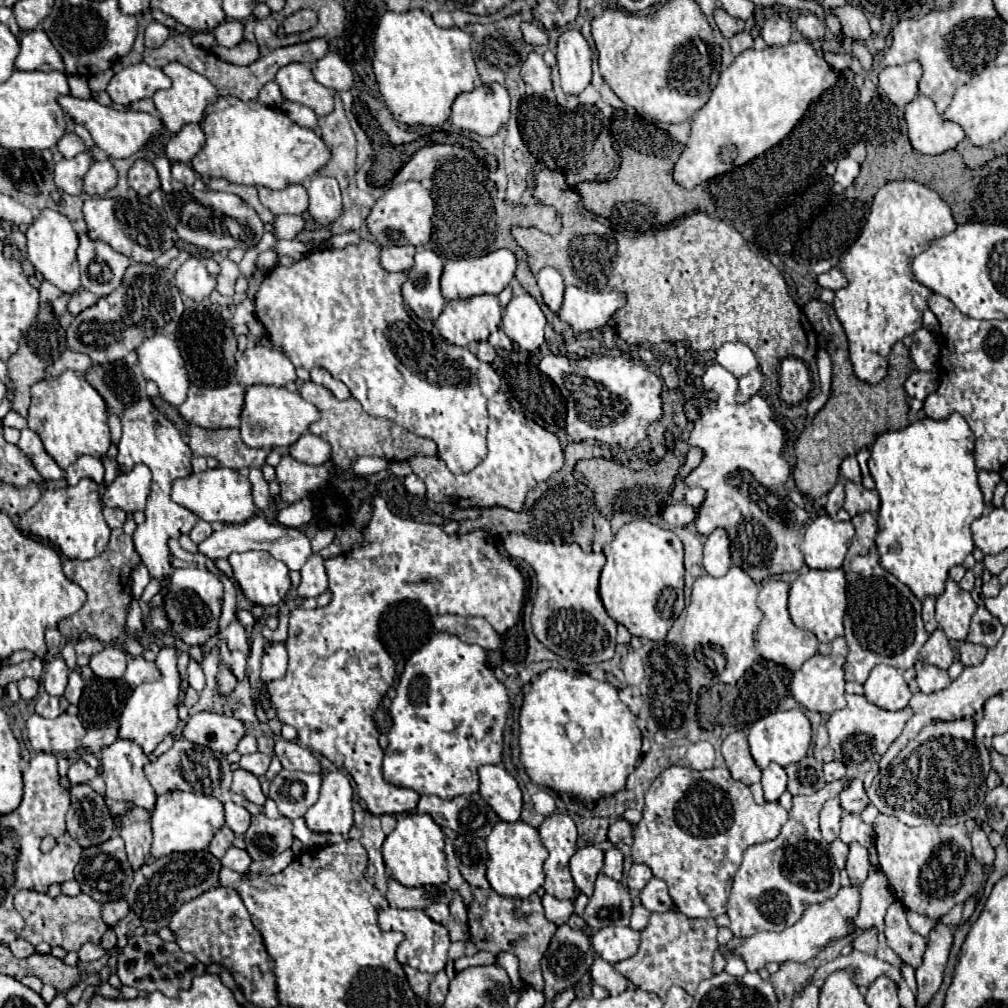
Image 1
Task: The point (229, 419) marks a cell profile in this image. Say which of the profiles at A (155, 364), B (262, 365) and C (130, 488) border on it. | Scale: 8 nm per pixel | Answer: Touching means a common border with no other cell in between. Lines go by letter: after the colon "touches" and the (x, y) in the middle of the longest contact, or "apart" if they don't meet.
A: touches (185, 397)
B: touches (240, 384)
C: apart

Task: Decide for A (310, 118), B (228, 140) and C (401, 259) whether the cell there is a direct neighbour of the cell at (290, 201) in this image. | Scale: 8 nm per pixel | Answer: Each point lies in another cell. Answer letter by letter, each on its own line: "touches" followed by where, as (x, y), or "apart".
A: apart
B: touches (279, 189)
C: apart

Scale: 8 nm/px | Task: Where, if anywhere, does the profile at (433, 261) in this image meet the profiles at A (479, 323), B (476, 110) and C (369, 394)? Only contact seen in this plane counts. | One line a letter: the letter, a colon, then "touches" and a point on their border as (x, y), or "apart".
A: touches (441, 311)
B: apart
C: touches (402, 294)

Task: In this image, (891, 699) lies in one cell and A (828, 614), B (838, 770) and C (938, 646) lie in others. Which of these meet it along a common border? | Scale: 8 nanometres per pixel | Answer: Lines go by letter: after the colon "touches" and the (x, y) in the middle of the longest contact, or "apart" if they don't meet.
A: apart
B: apart
C: apart

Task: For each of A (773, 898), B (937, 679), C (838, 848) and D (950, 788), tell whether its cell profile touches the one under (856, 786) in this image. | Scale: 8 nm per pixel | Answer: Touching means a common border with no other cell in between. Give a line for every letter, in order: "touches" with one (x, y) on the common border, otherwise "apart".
A: touches (847, 787)
B: apart
C: apart
D: touches (868, 797)

